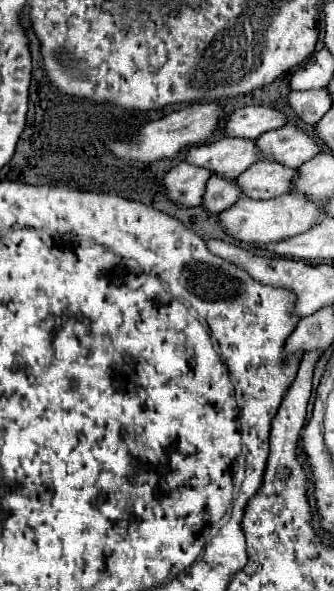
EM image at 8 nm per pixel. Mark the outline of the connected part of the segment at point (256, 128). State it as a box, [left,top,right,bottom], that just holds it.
[223,106,287,138]

